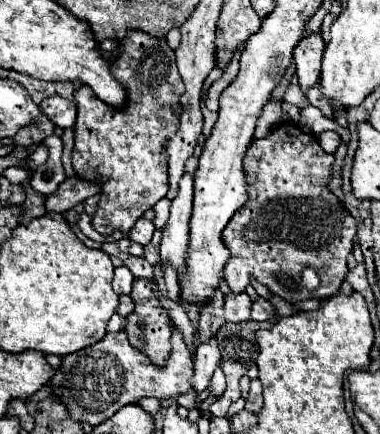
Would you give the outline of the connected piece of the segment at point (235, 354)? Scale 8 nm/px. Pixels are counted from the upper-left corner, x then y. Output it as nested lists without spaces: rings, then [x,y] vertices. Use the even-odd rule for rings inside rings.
[[[275,321],[265,323],[225,323],[217,333],[217,343],[221,345],[221,359],[223,359],[223,373],[227,377],[227,389],[221,399],[211,405],[213,415],[225,415],[229,403],[241,397],[239,379],[247,373],[251,365],[255,365],[259,349],[255,333],[259,329],[269,329]]]

